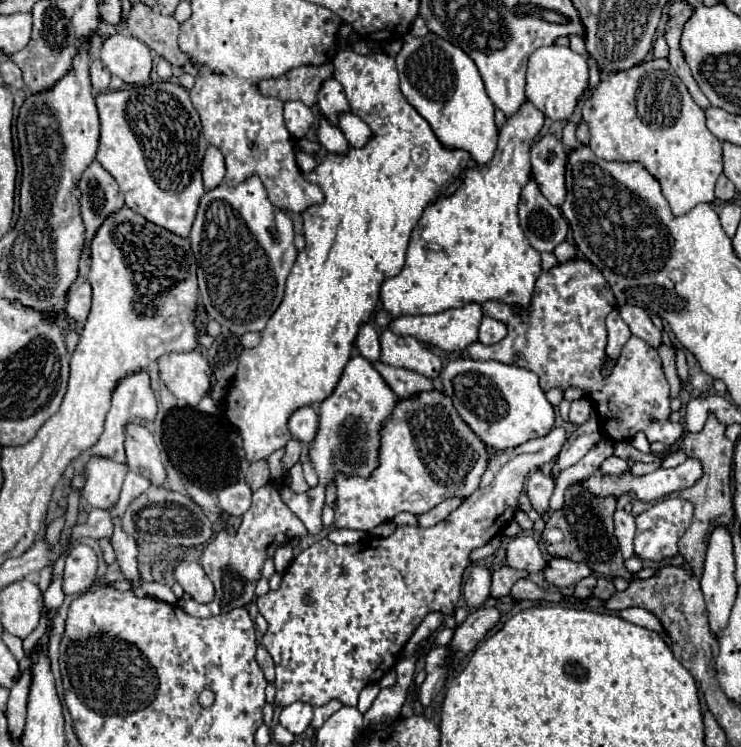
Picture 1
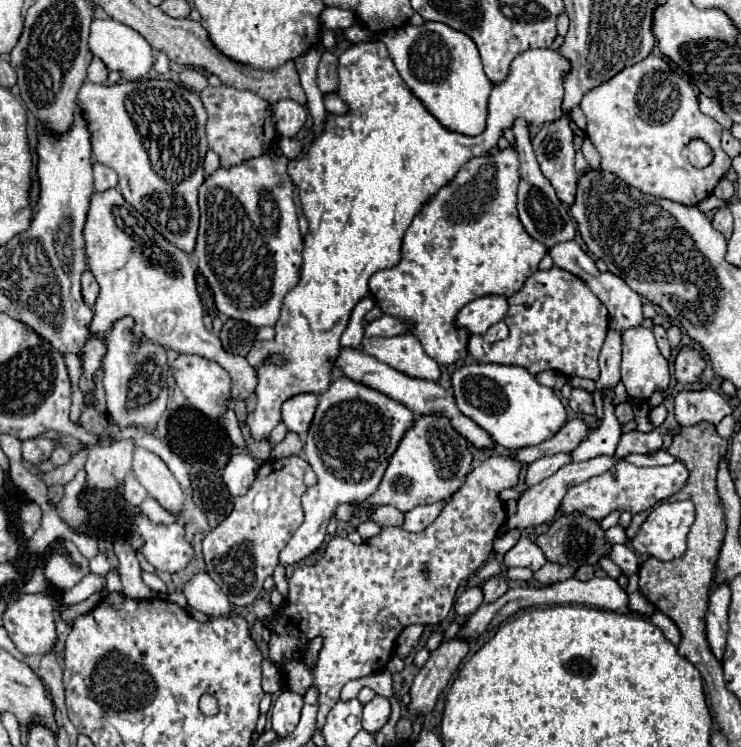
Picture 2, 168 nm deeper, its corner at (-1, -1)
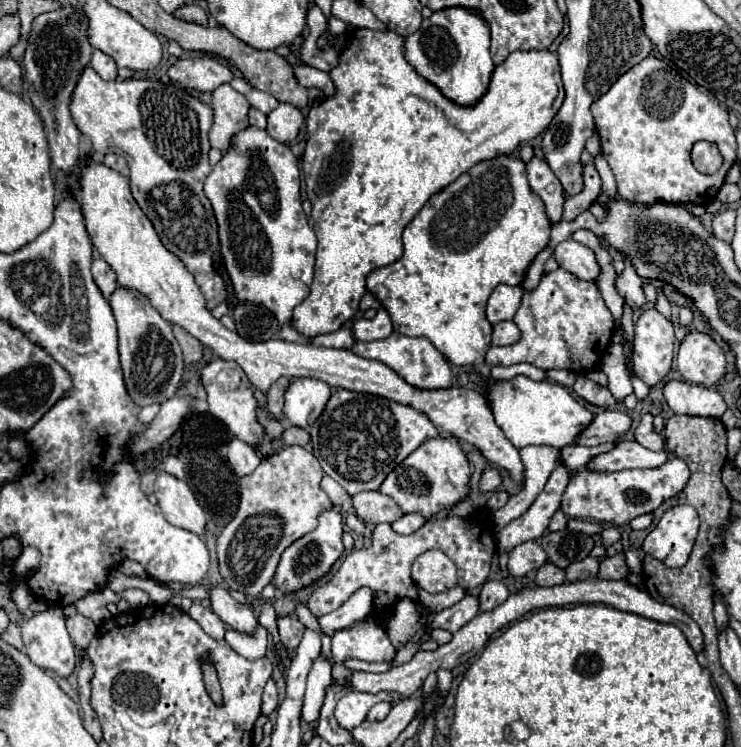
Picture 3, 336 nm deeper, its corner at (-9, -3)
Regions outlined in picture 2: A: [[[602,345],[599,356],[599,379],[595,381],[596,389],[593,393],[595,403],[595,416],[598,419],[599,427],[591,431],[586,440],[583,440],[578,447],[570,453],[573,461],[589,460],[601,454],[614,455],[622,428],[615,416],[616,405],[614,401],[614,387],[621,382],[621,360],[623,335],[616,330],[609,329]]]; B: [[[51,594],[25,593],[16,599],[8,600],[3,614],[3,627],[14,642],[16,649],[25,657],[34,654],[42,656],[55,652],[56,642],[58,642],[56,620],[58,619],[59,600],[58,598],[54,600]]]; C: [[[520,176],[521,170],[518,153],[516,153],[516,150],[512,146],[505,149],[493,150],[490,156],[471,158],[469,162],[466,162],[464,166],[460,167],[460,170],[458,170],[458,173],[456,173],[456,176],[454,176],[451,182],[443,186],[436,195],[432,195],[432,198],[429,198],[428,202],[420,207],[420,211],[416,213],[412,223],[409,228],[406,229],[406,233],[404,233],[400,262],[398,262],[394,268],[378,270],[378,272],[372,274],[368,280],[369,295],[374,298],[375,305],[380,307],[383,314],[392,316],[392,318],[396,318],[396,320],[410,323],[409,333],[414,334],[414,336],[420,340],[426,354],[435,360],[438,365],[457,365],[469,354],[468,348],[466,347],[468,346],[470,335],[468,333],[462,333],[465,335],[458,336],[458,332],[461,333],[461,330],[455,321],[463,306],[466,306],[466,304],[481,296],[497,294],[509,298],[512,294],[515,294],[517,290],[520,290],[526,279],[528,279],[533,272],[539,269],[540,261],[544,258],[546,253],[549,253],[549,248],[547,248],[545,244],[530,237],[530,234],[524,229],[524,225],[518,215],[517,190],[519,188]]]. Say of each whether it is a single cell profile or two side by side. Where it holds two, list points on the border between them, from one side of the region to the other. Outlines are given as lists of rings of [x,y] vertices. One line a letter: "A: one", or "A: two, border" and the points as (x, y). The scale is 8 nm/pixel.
A: two, border (613, 388), (603, 387), (600, 390), (602, 416), (599, 422)
B: one
C: one

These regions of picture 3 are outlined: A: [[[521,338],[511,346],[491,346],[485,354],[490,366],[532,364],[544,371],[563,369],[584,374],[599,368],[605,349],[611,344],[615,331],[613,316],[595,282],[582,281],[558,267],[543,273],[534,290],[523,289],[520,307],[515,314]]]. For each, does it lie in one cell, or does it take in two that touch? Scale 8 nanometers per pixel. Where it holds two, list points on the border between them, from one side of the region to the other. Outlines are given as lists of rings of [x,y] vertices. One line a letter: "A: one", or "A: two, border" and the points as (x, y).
A: one

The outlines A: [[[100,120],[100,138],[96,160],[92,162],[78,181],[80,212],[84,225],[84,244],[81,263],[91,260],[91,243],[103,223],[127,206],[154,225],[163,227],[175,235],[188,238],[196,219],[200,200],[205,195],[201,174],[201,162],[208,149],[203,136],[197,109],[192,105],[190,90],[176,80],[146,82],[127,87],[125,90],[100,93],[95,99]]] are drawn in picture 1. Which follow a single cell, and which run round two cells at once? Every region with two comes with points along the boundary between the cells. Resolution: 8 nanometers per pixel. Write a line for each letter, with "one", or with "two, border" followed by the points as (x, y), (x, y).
A: two, border (96, 159), (117, 183), (126, 205)

